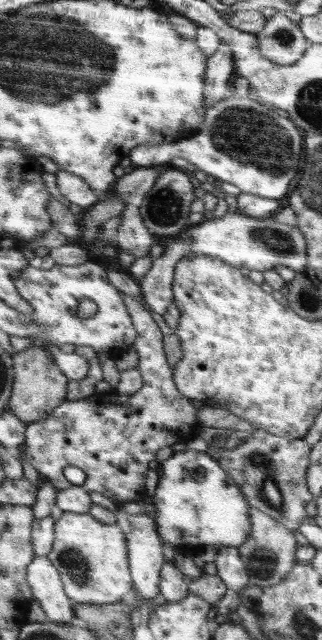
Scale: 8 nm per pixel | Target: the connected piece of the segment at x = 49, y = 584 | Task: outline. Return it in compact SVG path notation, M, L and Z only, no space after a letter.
M47 556L34 557L27 565L26 579L47 620L70 624L76 603L66 595L60 574Z

